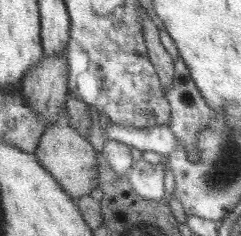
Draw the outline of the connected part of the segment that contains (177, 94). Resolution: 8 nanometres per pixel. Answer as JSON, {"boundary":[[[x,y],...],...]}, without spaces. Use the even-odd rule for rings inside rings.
{"boundary":[[[174,59],[174,76],[171,85],[163,91],[169,105],[169,129],[182,143],[189,160],[198,159],[196,135],[211,123],[211,109],[190,78],[183,60]]]}

